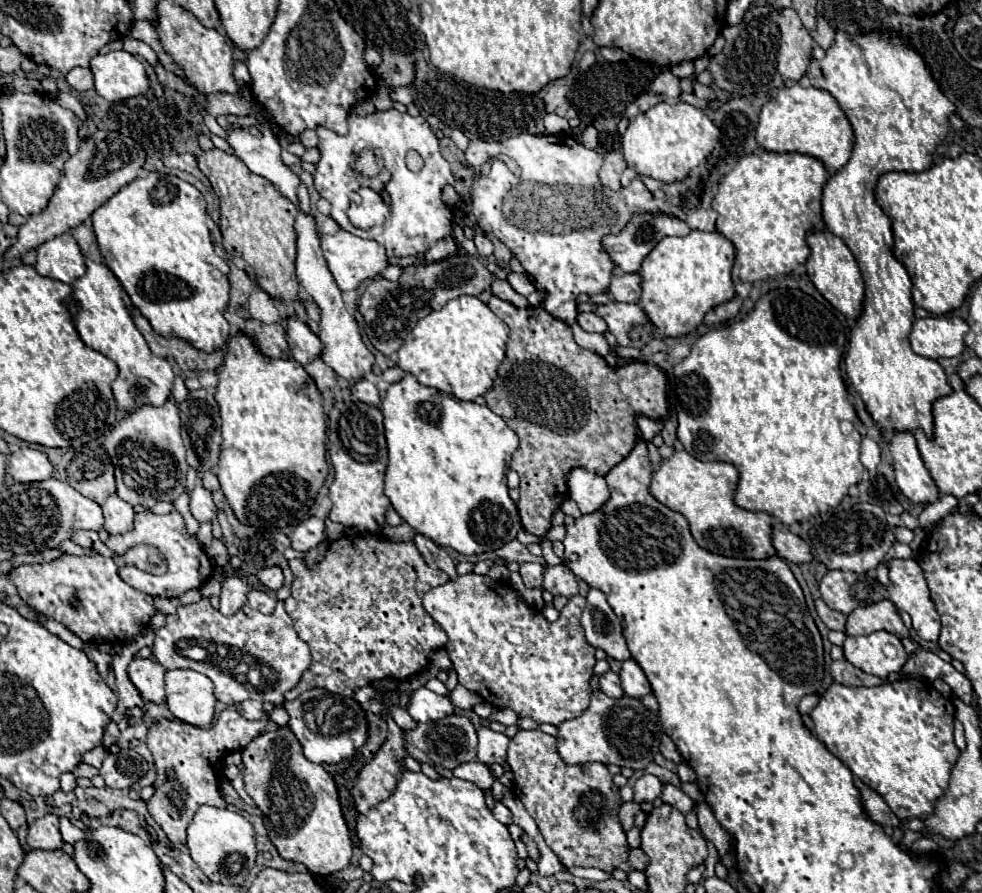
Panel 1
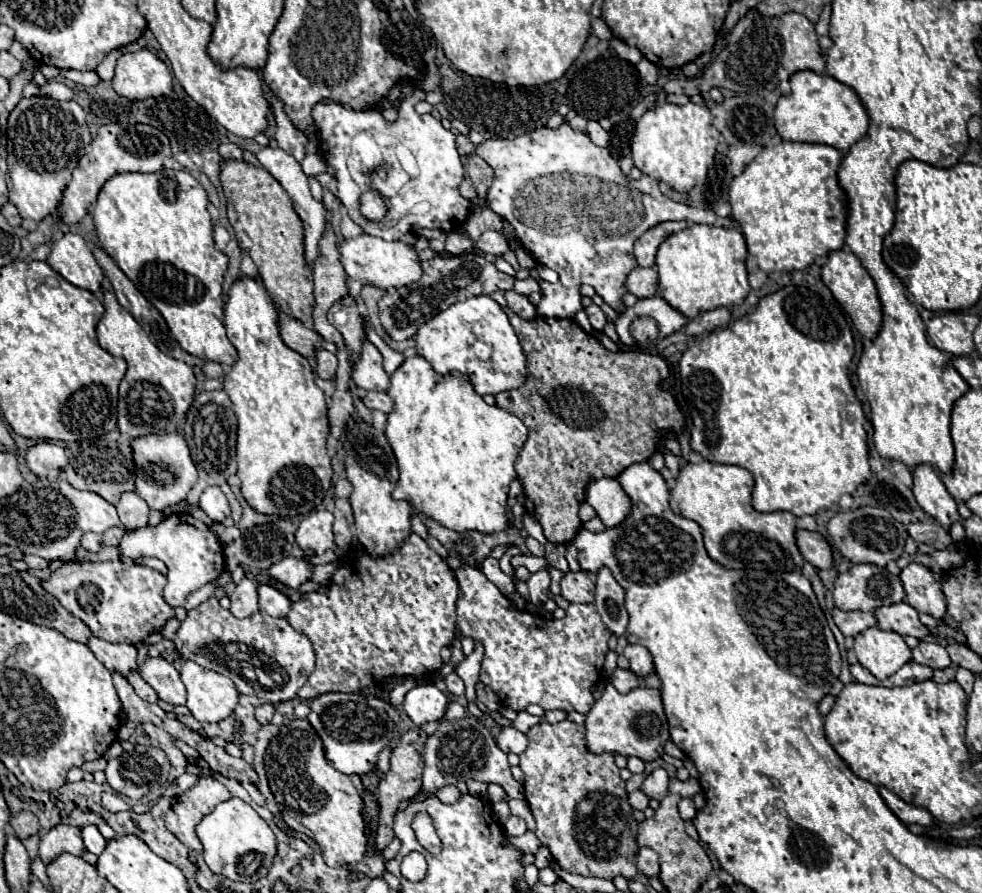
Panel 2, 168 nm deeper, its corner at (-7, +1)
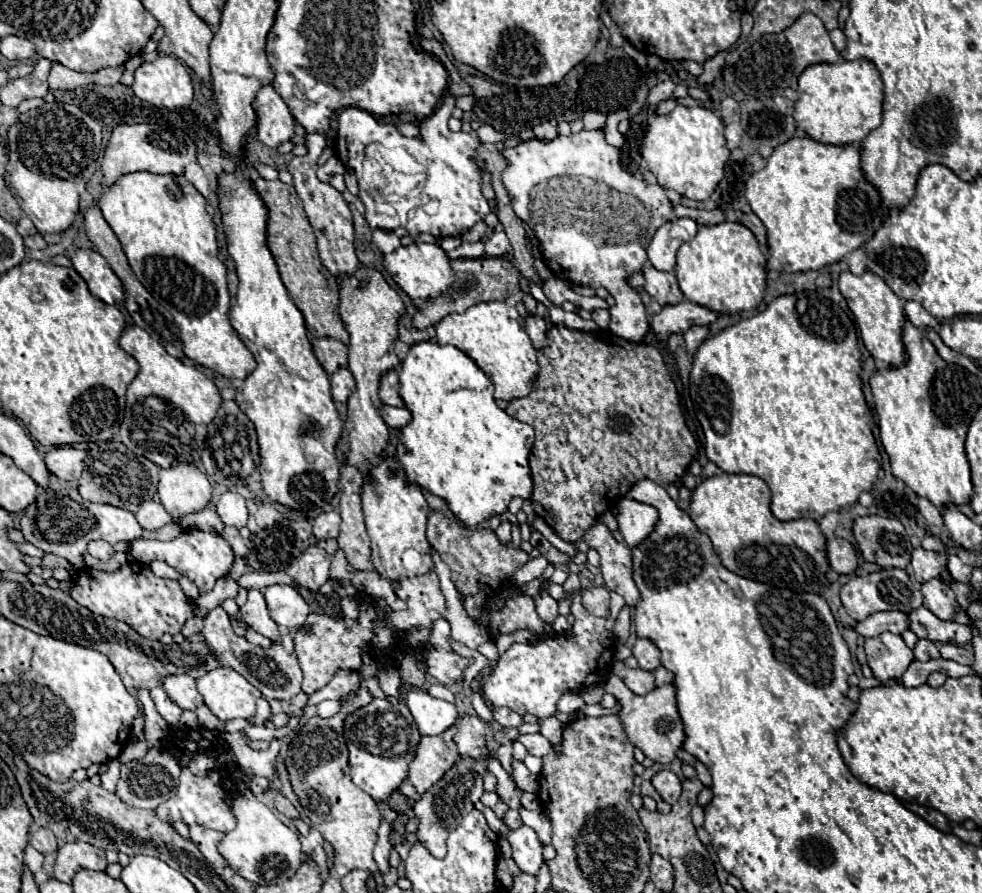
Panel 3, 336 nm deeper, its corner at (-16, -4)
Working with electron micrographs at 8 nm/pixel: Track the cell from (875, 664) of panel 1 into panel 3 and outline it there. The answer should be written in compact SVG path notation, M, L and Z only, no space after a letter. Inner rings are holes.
M882 633L878 637L866 639L864 649L874 677L882 683L900 679L908 665L914 661L912 649L904 643L900 635L894 633Z

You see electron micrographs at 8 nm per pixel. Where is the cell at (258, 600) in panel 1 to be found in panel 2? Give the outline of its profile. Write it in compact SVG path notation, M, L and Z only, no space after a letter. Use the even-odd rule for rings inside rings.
M259 586L259 608L275 618L285 618L291 610L291 600L273 586Z

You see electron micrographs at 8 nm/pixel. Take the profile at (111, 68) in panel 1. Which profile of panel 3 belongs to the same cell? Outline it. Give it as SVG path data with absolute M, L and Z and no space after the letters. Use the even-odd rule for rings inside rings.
M160 53L156 61L142 63L134 73L132 91L154 107L188 107L194 95L192 79L186 65L174 57Z

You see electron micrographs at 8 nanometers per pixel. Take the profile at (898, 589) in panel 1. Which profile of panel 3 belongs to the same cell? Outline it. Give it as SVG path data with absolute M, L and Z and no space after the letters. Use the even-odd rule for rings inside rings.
M930 579L922 583L922 595L924 595L926 609L930 609L942 621L952 619L956 609L956 597L946 583L942 583L940 579Z

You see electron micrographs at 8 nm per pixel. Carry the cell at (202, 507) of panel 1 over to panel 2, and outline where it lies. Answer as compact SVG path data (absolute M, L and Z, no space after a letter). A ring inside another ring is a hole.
M211 486L201 494L199 500L201 510L205 510L205 514L215 520L215 522L223 522L227 516L231 516L231 506L223 494L223 490L219 486Z

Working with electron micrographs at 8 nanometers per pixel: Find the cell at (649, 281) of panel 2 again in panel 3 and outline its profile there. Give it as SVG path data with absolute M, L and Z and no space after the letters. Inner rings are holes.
M646 263L644 267L644 289L650 297L654 297L660 305L676 305L684 299L674 273L664 273L654 269L652 265Z

